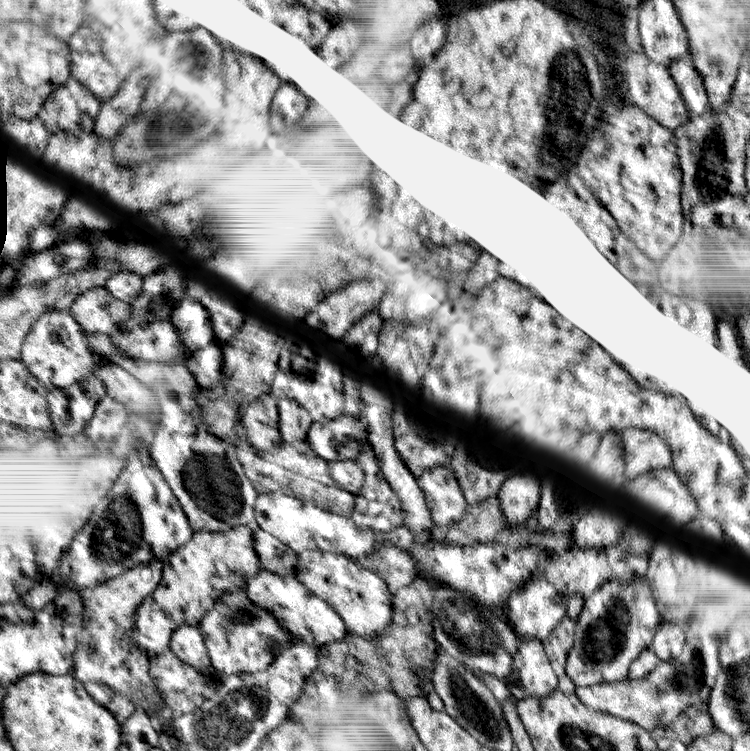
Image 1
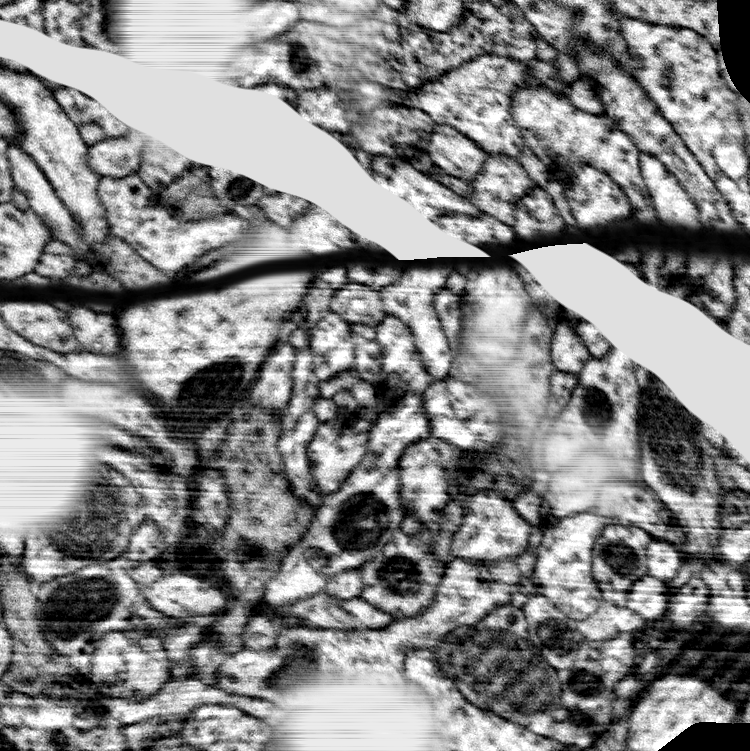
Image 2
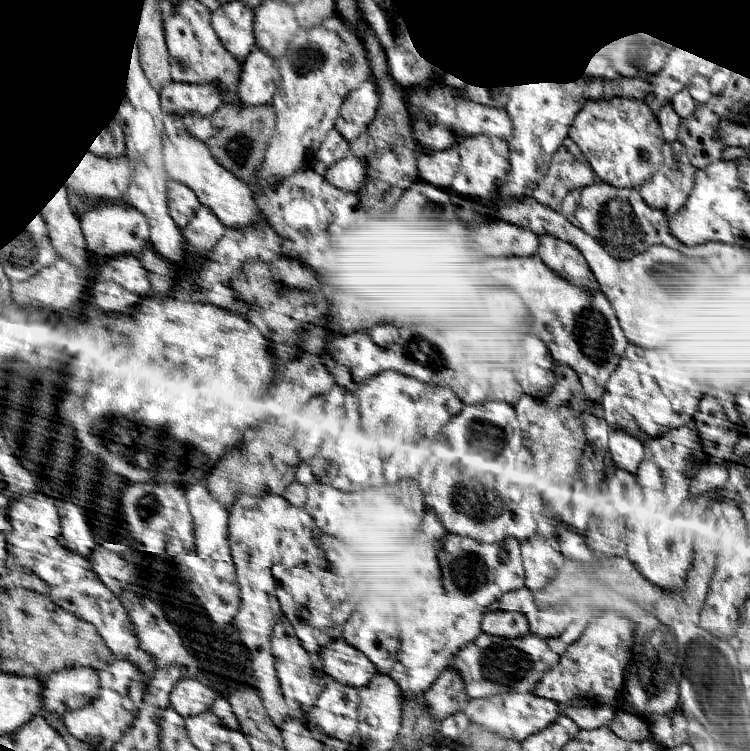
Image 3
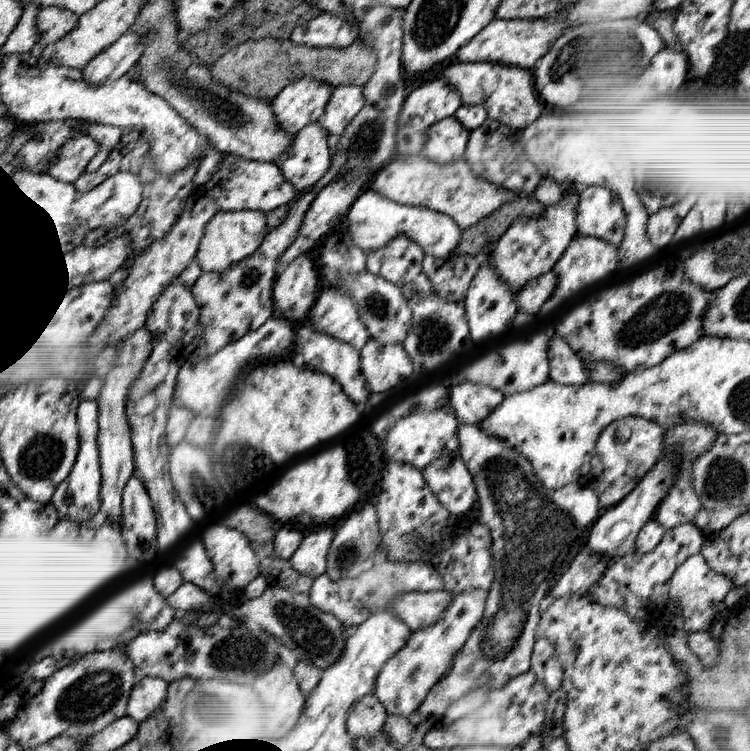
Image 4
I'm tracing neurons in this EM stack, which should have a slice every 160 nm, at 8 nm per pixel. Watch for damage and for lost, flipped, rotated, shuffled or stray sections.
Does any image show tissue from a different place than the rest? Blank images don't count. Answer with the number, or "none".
none

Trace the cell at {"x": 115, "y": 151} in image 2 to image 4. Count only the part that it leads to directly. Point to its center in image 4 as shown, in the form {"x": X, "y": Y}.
{"x": 114, "y": 443}

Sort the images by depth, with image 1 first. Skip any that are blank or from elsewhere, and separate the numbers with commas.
1, 3, 2, 4

